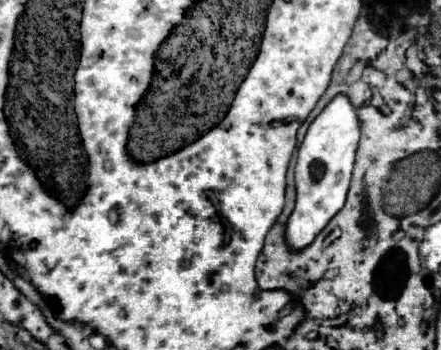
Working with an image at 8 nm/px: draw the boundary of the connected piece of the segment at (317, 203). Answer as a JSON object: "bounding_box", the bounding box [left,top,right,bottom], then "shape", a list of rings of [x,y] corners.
{"bounding_box":[285,93,361,249],"shape":[[[343,93],[335,95],[329,101],[329,105],[309,125],[307,135],[297,153],[297,167],[295,167],[297,201],[285,231],[289,247],[293,249],[307,247],[319,235],[319,231],[331,221],[331,217],[337,211],[341,211],[351,181],[359,135],[361,131],[359,131],[357,109],[353,107],[351,99]]]}

